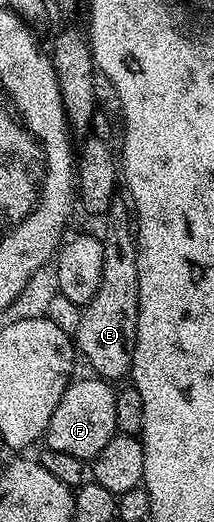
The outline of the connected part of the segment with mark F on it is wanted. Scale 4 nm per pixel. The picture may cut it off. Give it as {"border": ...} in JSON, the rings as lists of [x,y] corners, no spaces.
{"border":[[[96,375],[88,376],[82,381],[70,380],[59,399],[59,407],[55,407],[55,415],[51,415],[51,423],[47,423],[43,441],[48,448],[55,451],[64,451],[67,455],[75,455],[75,459],[92,462],[117,433],[115,423],[117,395],[110,382]]]}

